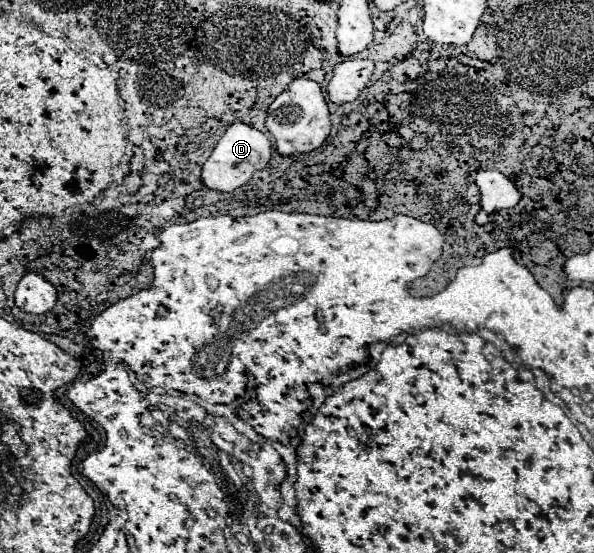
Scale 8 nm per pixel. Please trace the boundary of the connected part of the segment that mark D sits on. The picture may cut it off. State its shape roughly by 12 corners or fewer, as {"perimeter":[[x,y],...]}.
{"perimeter":[[235,122],[201,166],[201,182],[231,192],[271,158],[269,138]]}

